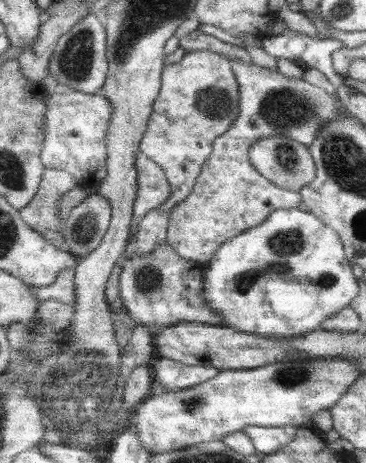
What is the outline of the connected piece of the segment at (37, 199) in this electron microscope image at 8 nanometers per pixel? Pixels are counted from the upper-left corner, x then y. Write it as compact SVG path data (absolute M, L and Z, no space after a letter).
M45 167L37 194L25 208L19 209L23 222L58 249L65 246L62 235L65 220L59 216L58 200L61 194L75 188L75 179L68 172Z

